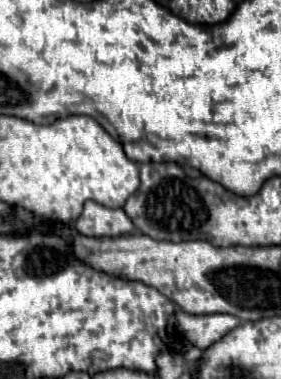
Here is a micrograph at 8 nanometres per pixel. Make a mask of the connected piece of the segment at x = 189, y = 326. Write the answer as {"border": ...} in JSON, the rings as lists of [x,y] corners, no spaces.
{"border":[[[175,311],[179,321],[179,333],[183,333],[195,347],[205,349],[213,341],[219,341],[229,329],[239,325],[239,319],[233,315],[189,315],[185,311]]]}

